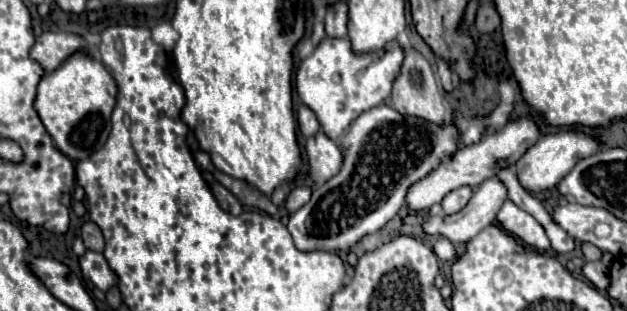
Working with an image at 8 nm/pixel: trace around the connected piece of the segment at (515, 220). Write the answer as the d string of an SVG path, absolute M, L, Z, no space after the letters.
M506 199L504 205L500 207L496 221L506 233L520 239L524 245L538 249L538 251L550 249L550 239L546 237L540 223L532 215L528 215L524 209L514 205L510 199Z

